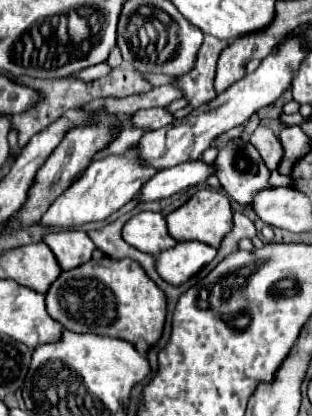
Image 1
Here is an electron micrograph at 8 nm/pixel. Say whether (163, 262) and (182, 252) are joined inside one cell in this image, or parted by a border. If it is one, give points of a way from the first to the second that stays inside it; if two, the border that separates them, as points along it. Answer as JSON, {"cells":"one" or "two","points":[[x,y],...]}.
{"cells":"one","points":[[173,261]]}

